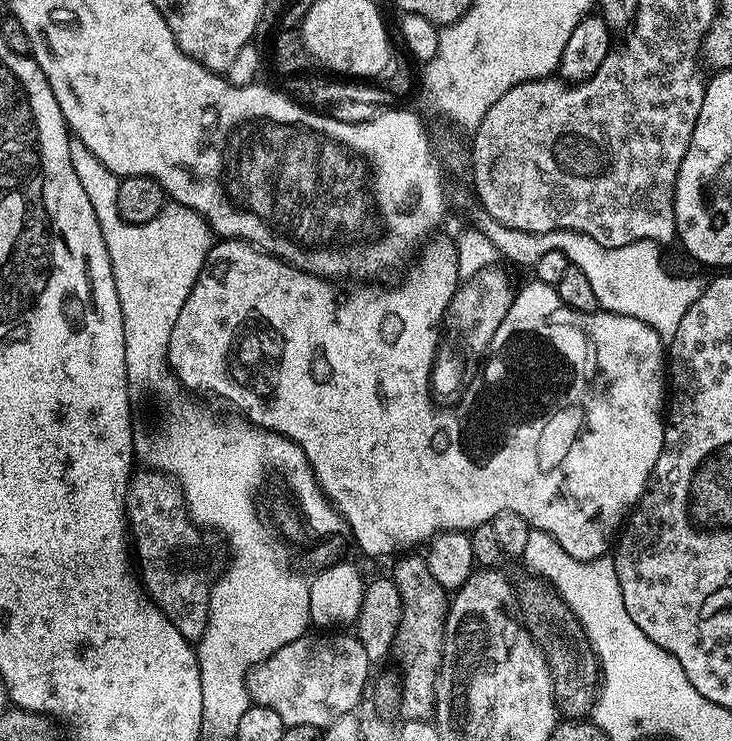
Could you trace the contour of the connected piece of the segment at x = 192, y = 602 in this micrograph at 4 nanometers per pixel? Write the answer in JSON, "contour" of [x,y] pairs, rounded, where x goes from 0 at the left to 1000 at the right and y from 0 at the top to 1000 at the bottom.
{"contour":[[[217,634],[182,636],[169,673],[172,713],[183,741],[183,761],[204,810],[258,866],[279,860],[287,829],[287,802],[296,781],[290,745],[279,735],[275,709],[257,691],[251,661],[240,644]]]}

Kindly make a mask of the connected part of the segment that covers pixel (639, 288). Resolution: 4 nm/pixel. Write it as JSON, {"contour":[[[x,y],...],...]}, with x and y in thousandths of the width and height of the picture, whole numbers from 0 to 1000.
{"contour":[[[653,278],[648,283],[646,297],[642,297],[643,306],[664,316],[689,351],[694,350],[727,364],[731,363],[735,348],[740,348],[740,343],[750,337],[773,343],[777,356],[790,359],[790,364],[795,364],[795,370],[806,375],[811,402],[824,420],[872,429],[872,435],[883,435],[908,462],[917,462],[921,451],[926,451],[926,440],[932,436],[937,418],[943,418],[943,413],[948,413],[948,408],[954,408],[954,402],[962,395],[960,377],[955,378],[951,372],[917,372],[907,363],[907,356],[902,352],[903,331],[892,324],[873,324],[855,332],[829,335],[794,313],[714,313],[693,308],[663,281]]]}

